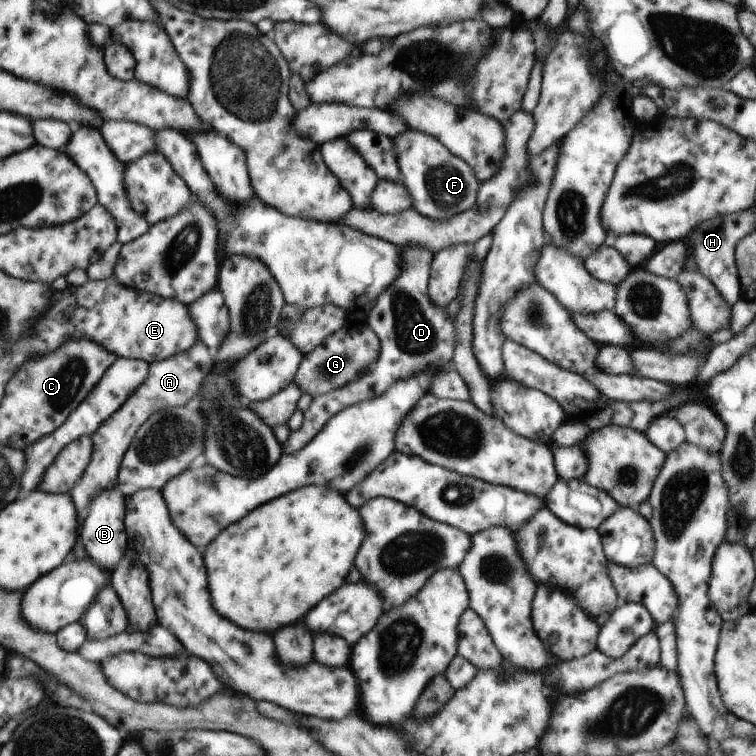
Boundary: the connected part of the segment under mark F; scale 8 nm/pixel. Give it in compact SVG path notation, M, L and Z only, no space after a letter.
M409 129L404 136L392 138L401 182L412 196L412 209L432 220L451 220L456 214L476 204L480 182L474 170L459 156L453 155L437 138Z

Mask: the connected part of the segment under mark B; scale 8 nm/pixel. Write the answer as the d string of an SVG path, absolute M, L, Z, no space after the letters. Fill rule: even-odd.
M116 488L103 492L102 495L96 495L91 504L91 510L88 511L88 520L84 520L84 532L80 532L84 538L82 544L88 548L88 556L95 561L100 568L112 570L116 564L123 562L127 555L129 547L129 538L127 537L126 527L126 509L127 499L123 493ZM126 552L126 554L124 554Z

